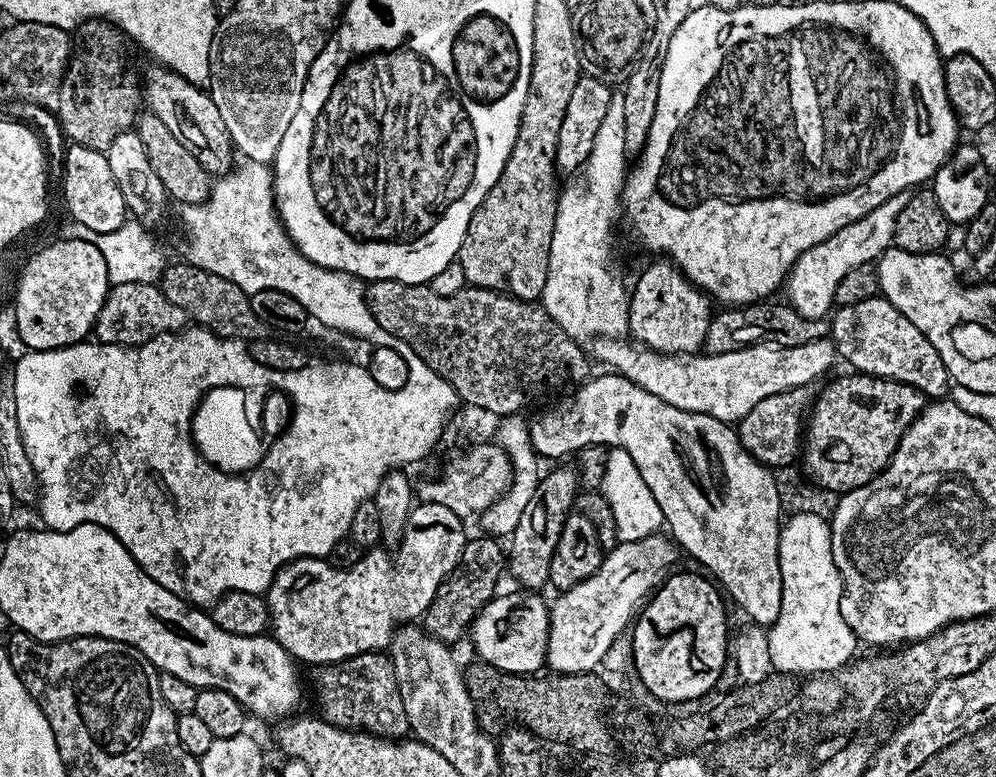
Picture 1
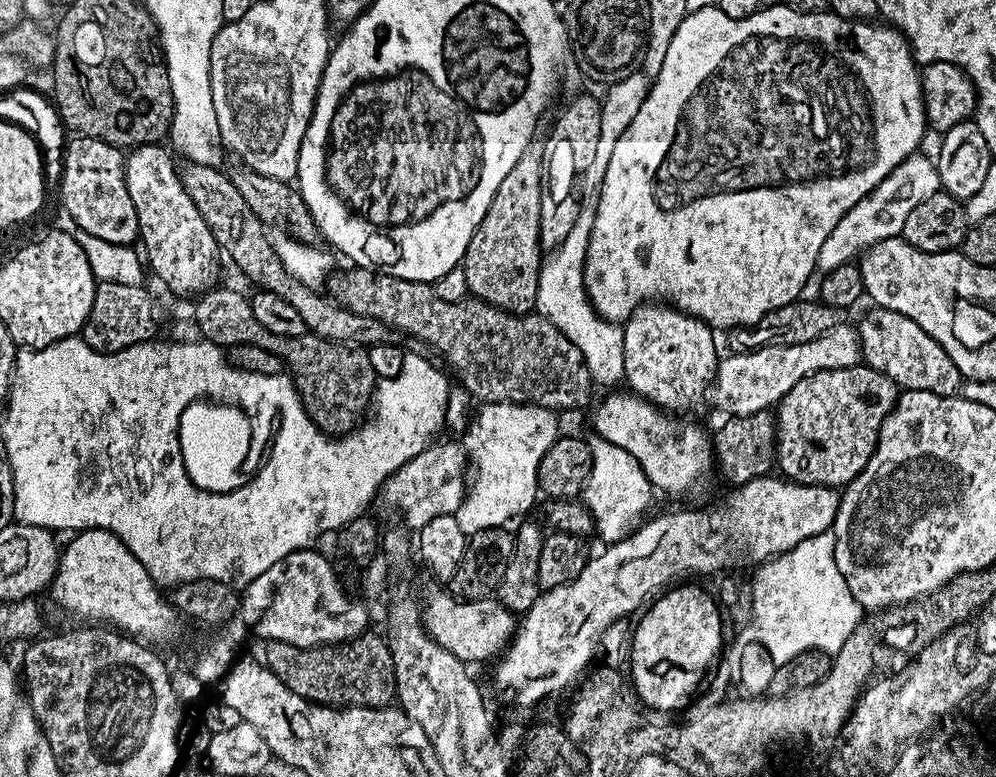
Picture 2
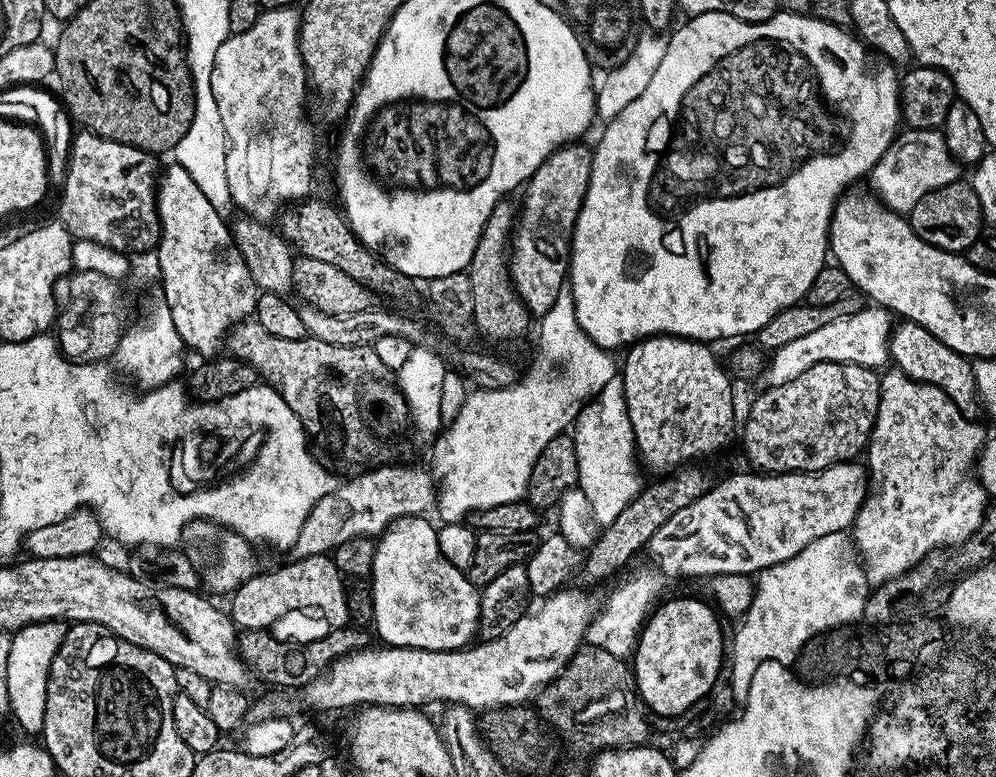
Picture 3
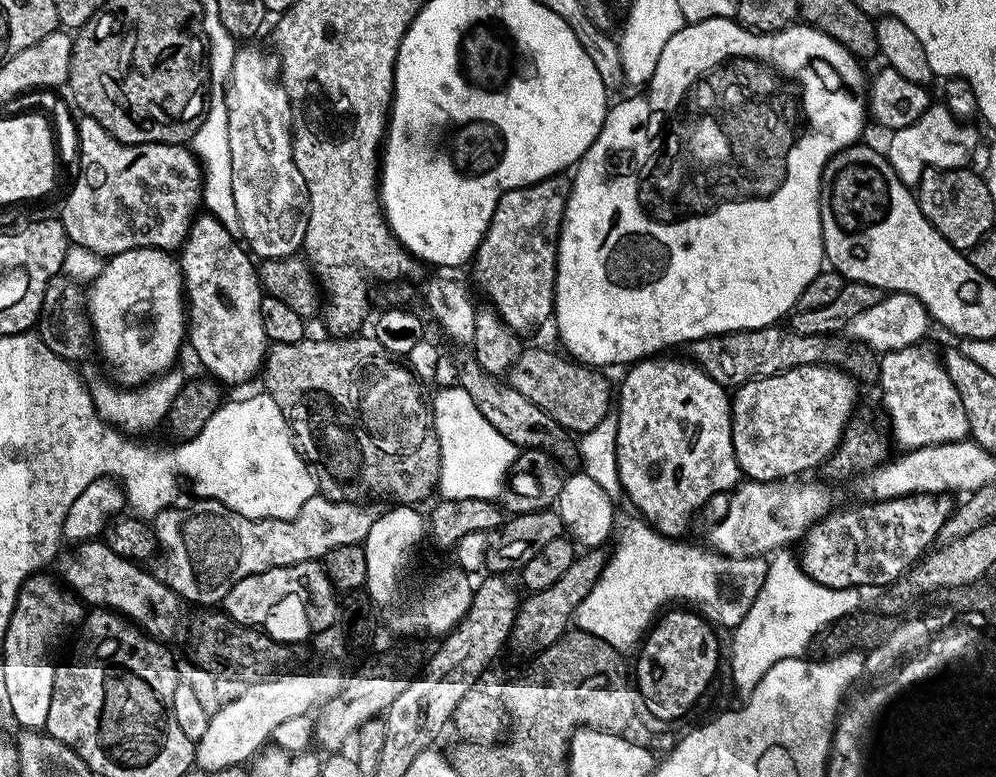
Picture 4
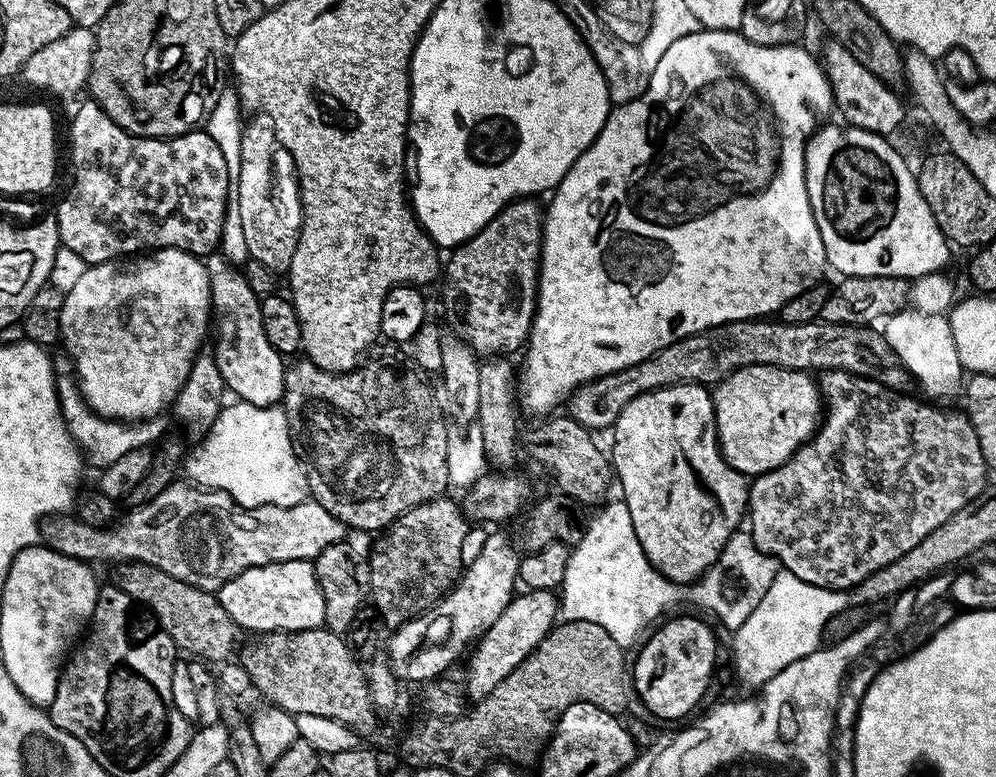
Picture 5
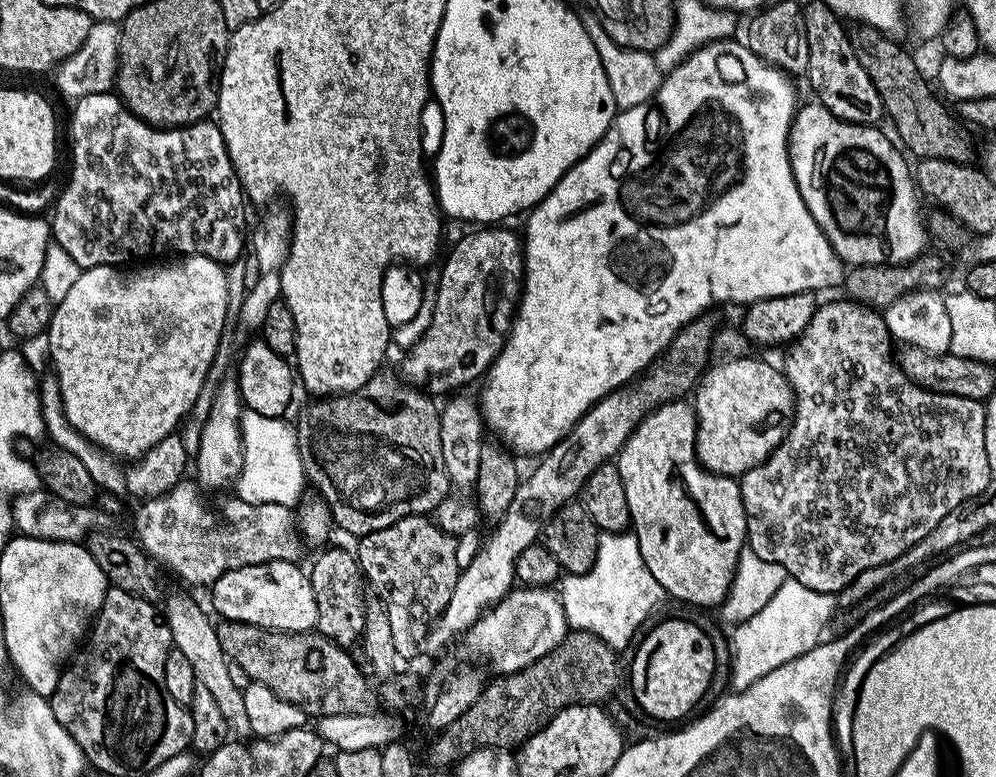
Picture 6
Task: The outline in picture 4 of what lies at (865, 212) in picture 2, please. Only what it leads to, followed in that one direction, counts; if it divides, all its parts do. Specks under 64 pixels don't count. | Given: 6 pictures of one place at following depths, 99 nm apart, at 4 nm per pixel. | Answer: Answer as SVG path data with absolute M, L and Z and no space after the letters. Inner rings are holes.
M943 102L929 105L918 122L891 133L886 155L898 178L904 184L915 186L927 168L965 168L971 163L969 160L980 142L980 134L972 126L953 117Z

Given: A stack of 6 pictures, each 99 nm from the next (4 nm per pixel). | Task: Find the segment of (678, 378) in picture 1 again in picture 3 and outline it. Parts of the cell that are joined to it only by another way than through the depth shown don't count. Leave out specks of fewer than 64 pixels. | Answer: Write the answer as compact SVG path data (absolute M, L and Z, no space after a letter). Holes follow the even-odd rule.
M865 306L862 310L858 310L858 314L846 314L846 318L834 318L834 322L821 326L819 330L805 334L787 346L775 349L759 373L758 380L761 380L764 388L782 386L798 378L798 374L810 370L810 366L818 366L822 362L857 364L873 370L883 369L885 367L883 364L887 365L890 360L888 342L892 339L893 327L893 313L879 306Z

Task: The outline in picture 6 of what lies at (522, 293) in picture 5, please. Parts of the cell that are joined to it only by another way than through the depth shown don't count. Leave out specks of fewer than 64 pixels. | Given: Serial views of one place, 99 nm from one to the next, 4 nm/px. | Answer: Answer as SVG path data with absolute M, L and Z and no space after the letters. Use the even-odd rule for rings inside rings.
M508 226L477 227L472 230L476 232L466 233L449 250L448 257L440 268L440 281L435 281L434 284L436 300L430 326L418 343L407 349L408 357L404 360L404 372L402 371L407 383L422 386L423 391L429 394L452 394L463 389L460 387L471 380L479 381L492 365L506 339L504 327L511 325L514 319L524 278L524 246L521 237L504 227Z

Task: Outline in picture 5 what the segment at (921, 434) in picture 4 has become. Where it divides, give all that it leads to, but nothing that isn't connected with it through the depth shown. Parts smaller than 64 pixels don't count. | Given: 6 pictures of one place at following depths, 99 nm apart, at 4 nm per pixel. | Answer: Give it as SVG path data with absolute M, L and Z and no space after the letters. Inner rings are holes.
M901 310L883 321L882 331L886 342L890 342L890 350L898 354L900 364L929 401L944 402L940 400L961 391L962 369L958 346L954 346L954 330L950 330L947 315Z

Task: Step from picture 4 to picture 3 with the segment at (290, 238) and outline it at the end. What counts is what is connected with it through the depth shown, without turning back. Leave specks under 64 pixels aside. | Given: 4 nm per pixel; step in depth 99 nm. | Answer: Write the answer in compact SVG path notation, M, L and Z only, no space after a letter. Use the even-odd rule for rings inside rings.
M295 7L270 8L261 11L254 26L242 33L229 34L218 46L218 54L214 54L214 70L210 74L210 86L214 94L214 102L218 102L218 114L222 118L224 133L228 139L228 153L226 154L226 183L229 186L229 198L233 205L241 208L245 217L263 222L271 221L285 206L299 202L309 195L312 188L312 150L316 140L312 137L312 128L308 125L308 116L304 113L304 99L310 96L310 77L304 69L302 54L300 53L300 17L301 13Z

